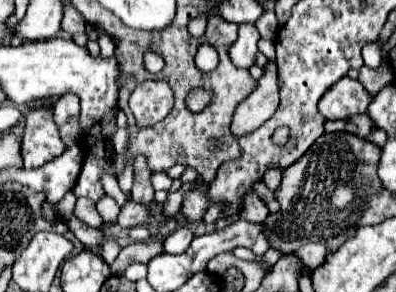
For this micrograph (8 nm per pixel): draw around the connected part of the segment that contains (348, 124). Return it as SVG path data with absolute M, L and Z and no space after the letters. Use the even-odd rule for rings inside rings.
M357 115L357 117L349 117L349 119L341 119L341 121L325 121L325 131L347 131L359 137L369 137L369 133L373 133L377 129L377 125L371 121L371 117L365 115Z

